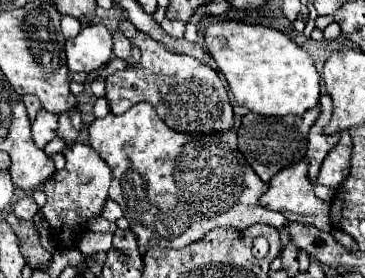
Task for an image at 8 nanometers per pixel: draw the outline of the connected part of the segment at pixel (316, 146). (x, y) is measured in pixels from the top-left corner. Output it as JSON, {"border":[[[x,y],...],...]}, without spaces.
{"border":[[[322,95],[320,97],[320,105],[322,105],[322,113],[316,119],[316,123],[310,129],[308,135],[308,151],[306,151],[306,161],[308,161],[308,179],[314,183],[320,171],[320,165],[324,161],[324,157],[332,151],[332,147],[338,143],[340,135],[322,135],[322,129],[326,127],[326,123],[330,121],[330,111],[332,111],[332,101],[330,95]]]}

